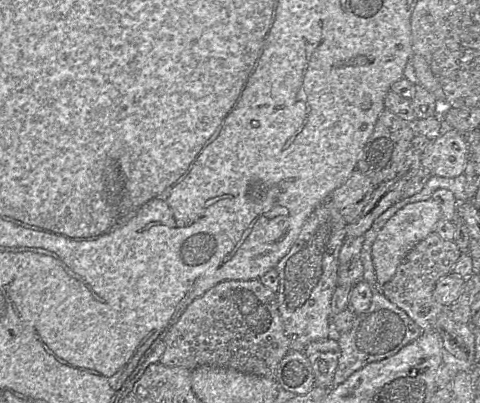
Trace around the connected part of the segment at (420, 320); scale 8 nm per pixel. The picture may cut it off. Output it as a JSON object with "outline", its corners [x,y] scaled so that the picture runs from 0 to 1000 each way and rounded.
{"outline":[[[900,576],[871,600],[840,640],[815,695],[794,710],[796,730],[840,769],[881,824],[906,821],[913,782],[938,759],[925,759],[902,739],[910,697],[940,677],[958,640],[960,623],[946,598],[931,598]]]}

